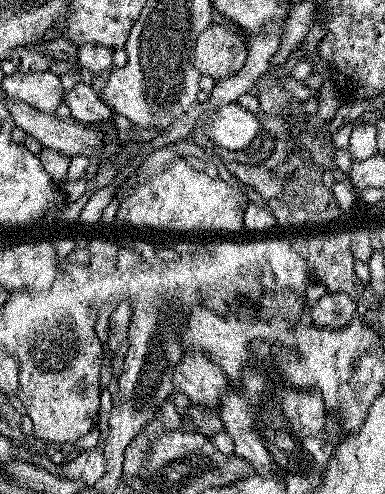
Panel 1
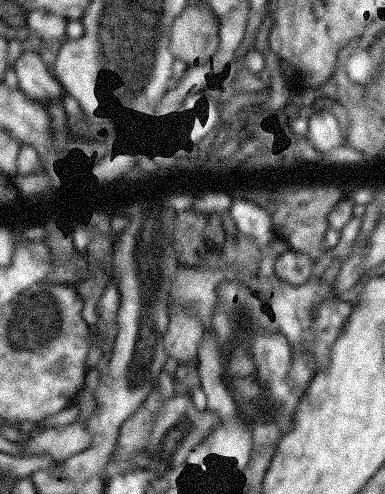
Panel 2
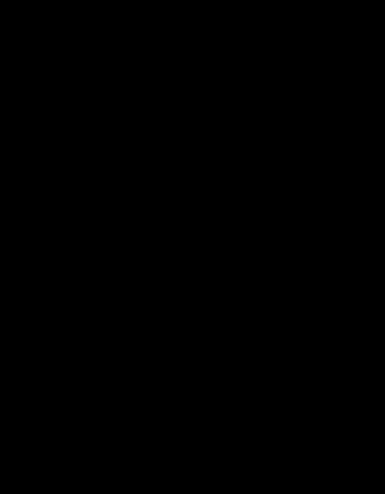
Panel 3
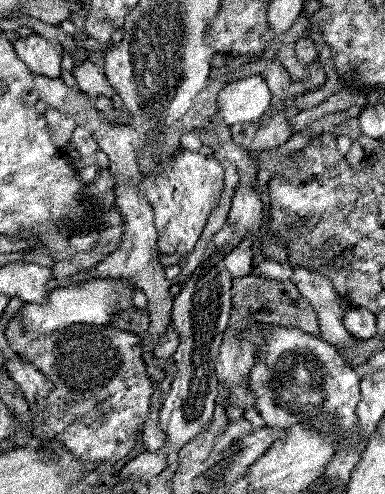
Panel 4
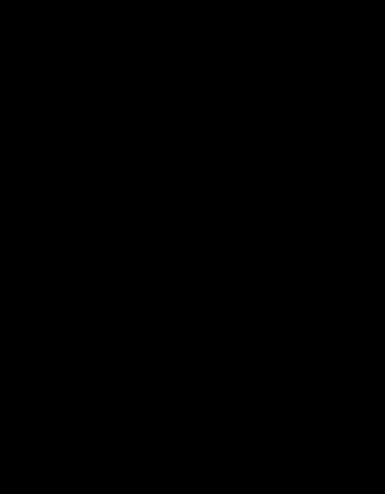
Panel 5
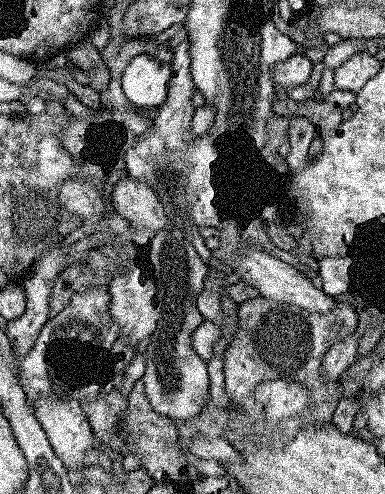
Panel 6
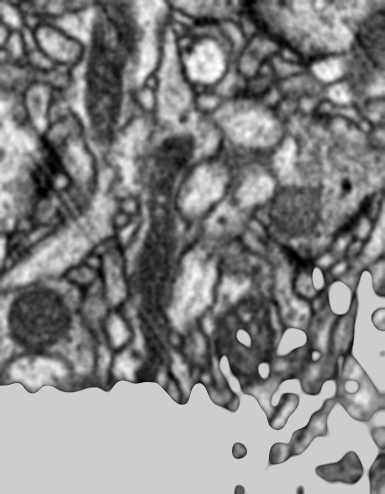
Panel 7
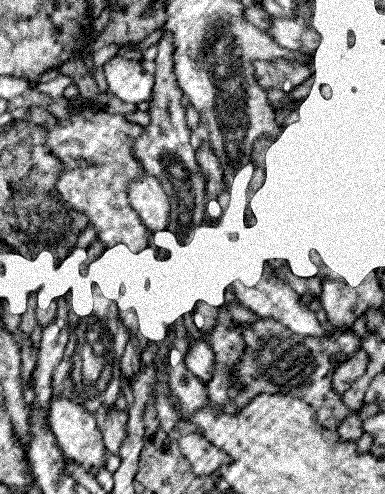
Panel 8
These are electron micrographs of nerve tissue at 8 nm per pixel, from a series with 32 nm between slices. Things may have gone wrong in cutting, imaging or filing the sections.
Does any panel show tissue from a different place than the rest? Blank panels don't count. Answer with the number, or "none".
none

